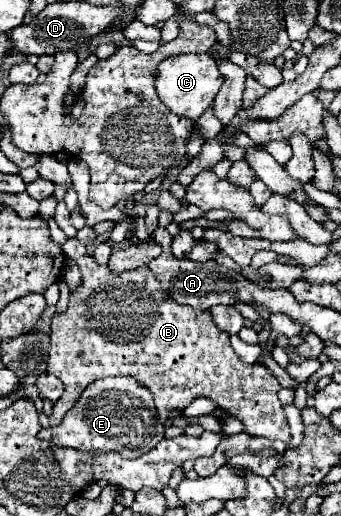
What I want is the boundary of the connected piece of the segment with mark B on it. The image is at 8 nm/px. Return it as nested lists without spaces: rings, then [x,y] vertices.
[[[96,264],[96,268],[80,270],[82,282],[70,294],[68,310],[54,314],[52,332],[49,333],[48,372],[64,382],[64,394],[60,400],[54,402],[52,414],[48,416],[50,426],[60,424],[64,414],[74,406],[80,392],[90,382],[108,376],[134,376],[142,386],[152,392],[158,420],[162,424],[168,420],[172,408],[186,408],[194,398],[206,396],[214,400],[220,408],[228,410],[230,416],[238,418],[248,434],[290,442],[290,428],[282,404],[276,396],[276,392],[280,390],[278,380],[264,366],[248,366],[236,356],[230,346],[228,332],[222,332],[214,324],[210,310],[196,310],[190,306],[176,304],[176,300],[168,298],[168,294],[160,290],[160,282],[156,282],[156,276],[152,276],[152,270],[148,270],[148,266],[140,266],[122,274],[112,272],[106,264]]]

